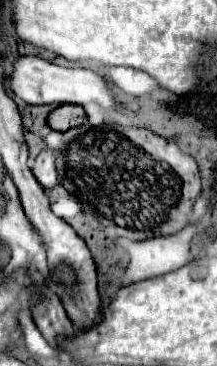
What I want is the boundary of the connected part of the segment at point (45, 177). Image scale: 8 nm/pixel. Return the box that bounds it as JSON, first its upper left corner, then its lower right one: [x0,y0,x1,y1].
[32,150,58,188]

